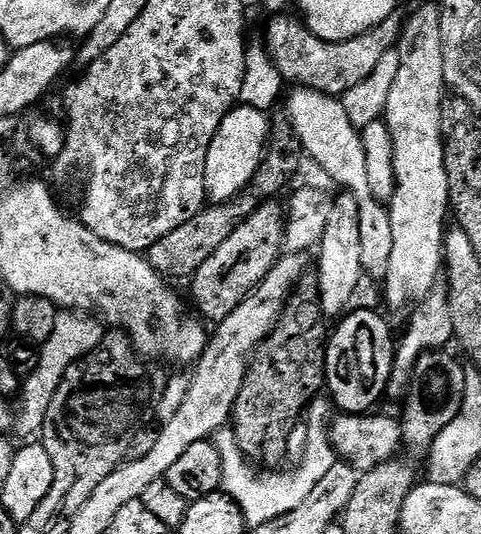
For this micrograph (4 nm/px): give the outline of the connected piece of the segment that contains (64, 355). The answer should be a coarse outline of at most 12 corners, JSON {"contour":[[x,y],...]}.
{"contour":[[79,313],[56,314],[53,333],[21,387],[23,411],[42,420],[76,361],[104,328]]}

